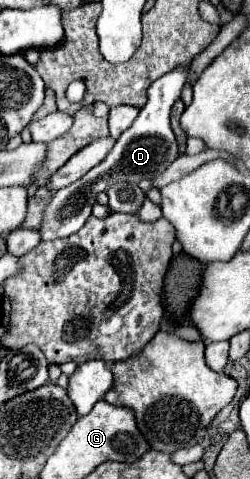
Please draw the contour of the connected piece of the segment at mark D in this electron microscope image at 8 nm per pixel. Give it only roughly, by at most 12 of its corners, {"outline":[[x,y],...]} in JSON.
{"outline":[[189,65],[149,85],[109,155],[53,195],[41,241],[85,225],[113,181],[153,179],[177,159],[169,111]]}

